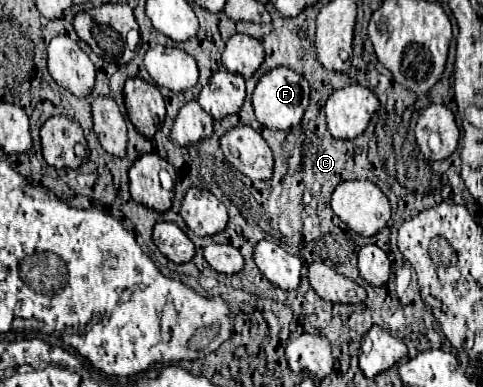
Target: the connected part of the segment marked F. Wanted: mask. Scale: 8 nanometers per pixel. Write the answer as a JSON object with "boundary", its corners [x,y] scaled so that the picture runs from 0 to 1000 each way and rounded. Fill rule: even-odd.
{"boundary":[[[569,173],[557,189],[549,189],[536,204],[524,240],[524,282],[532,313],[553,333],[598,333],[607,323],[619,323],[636,271],[640,271],[640,214],[598,173]]]}

